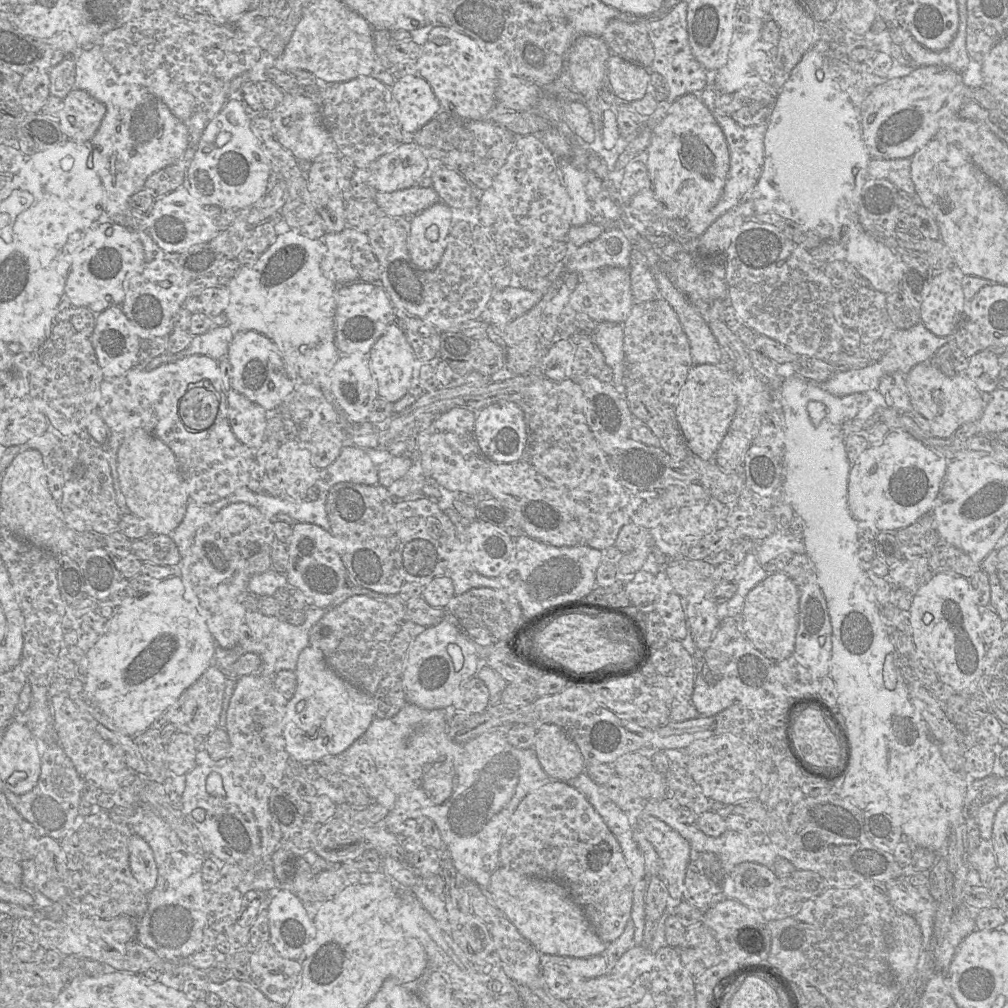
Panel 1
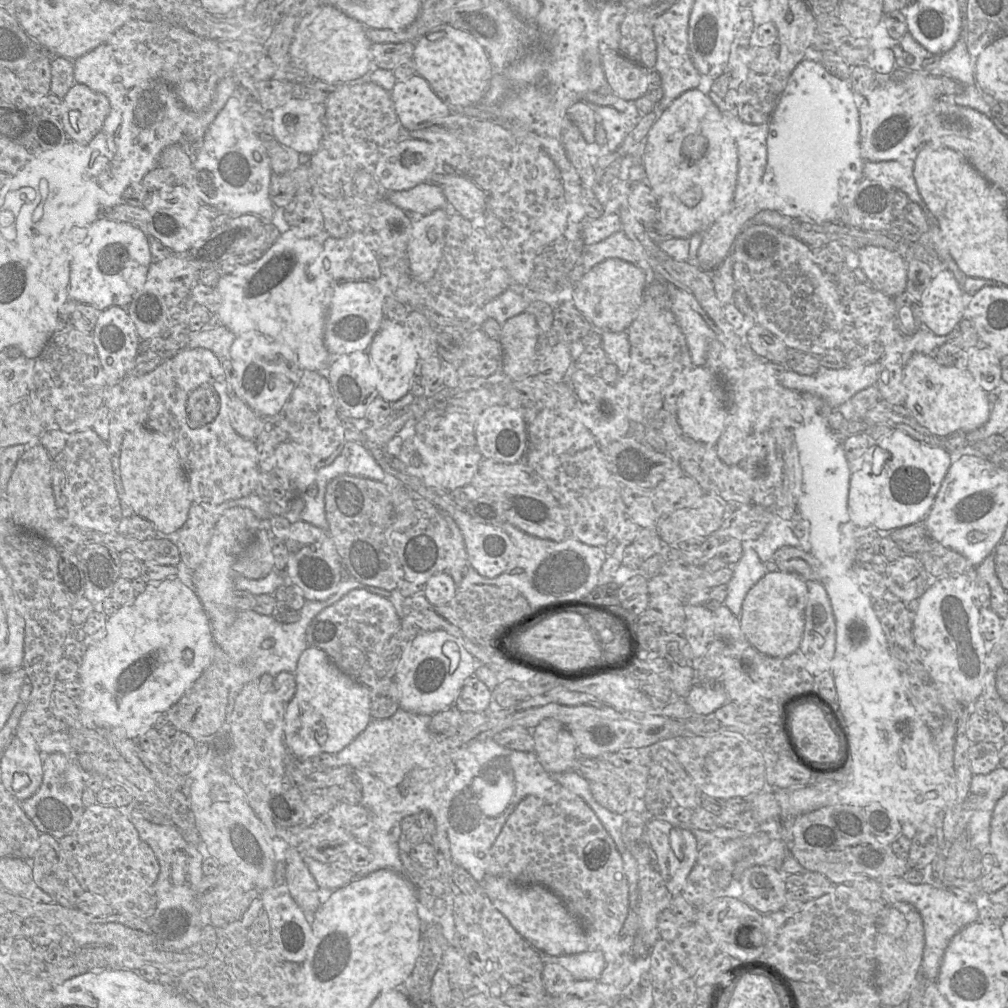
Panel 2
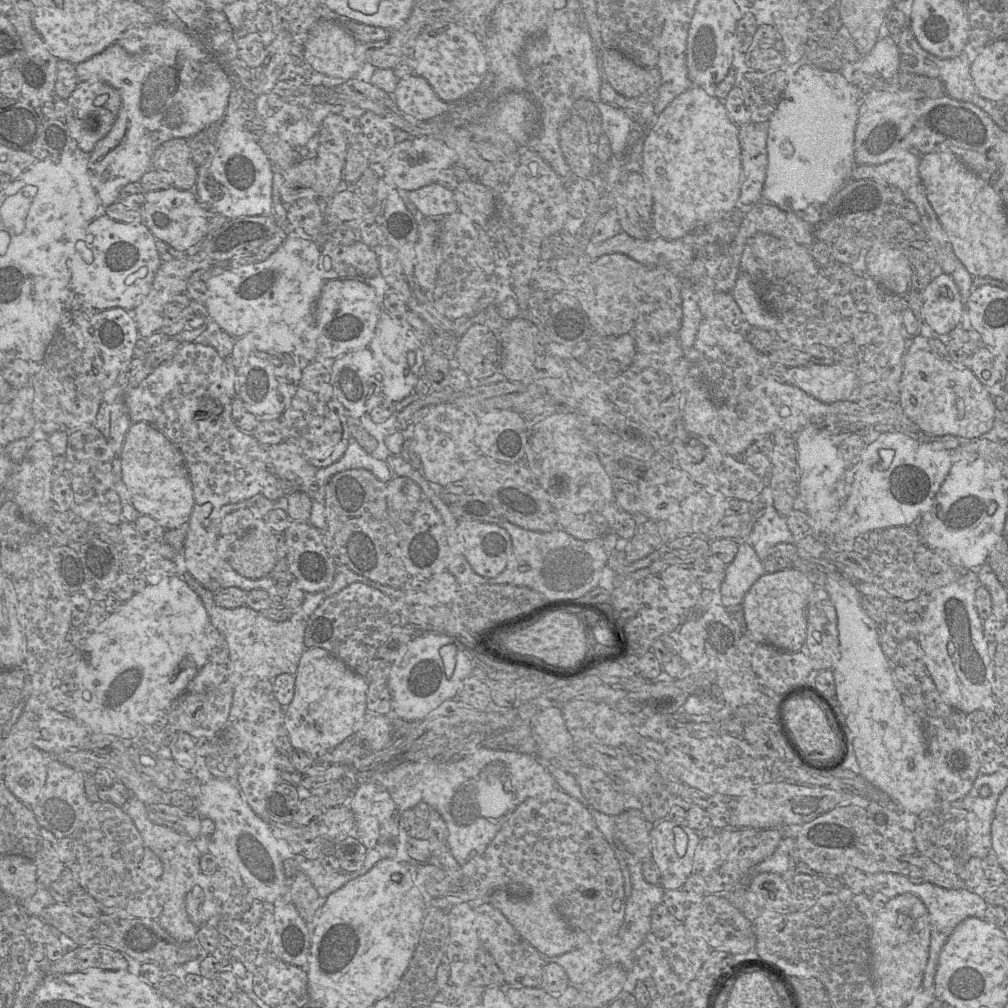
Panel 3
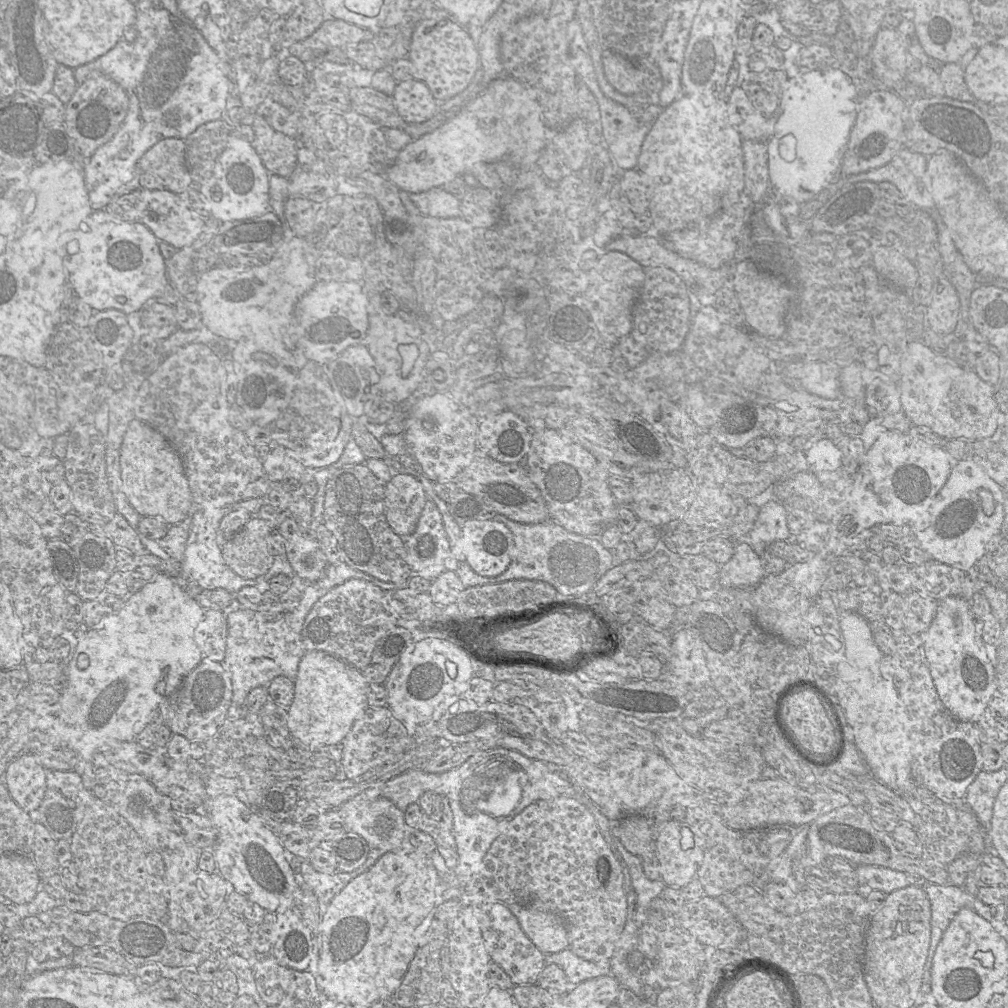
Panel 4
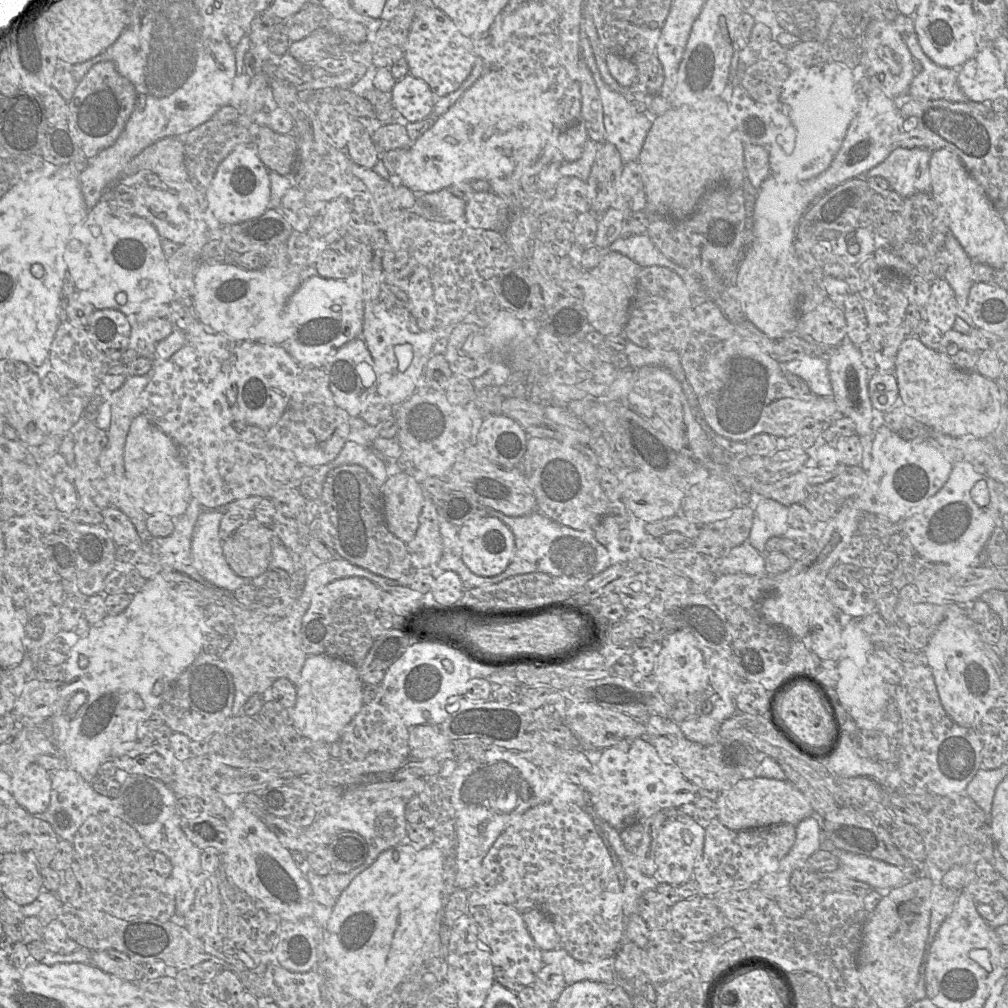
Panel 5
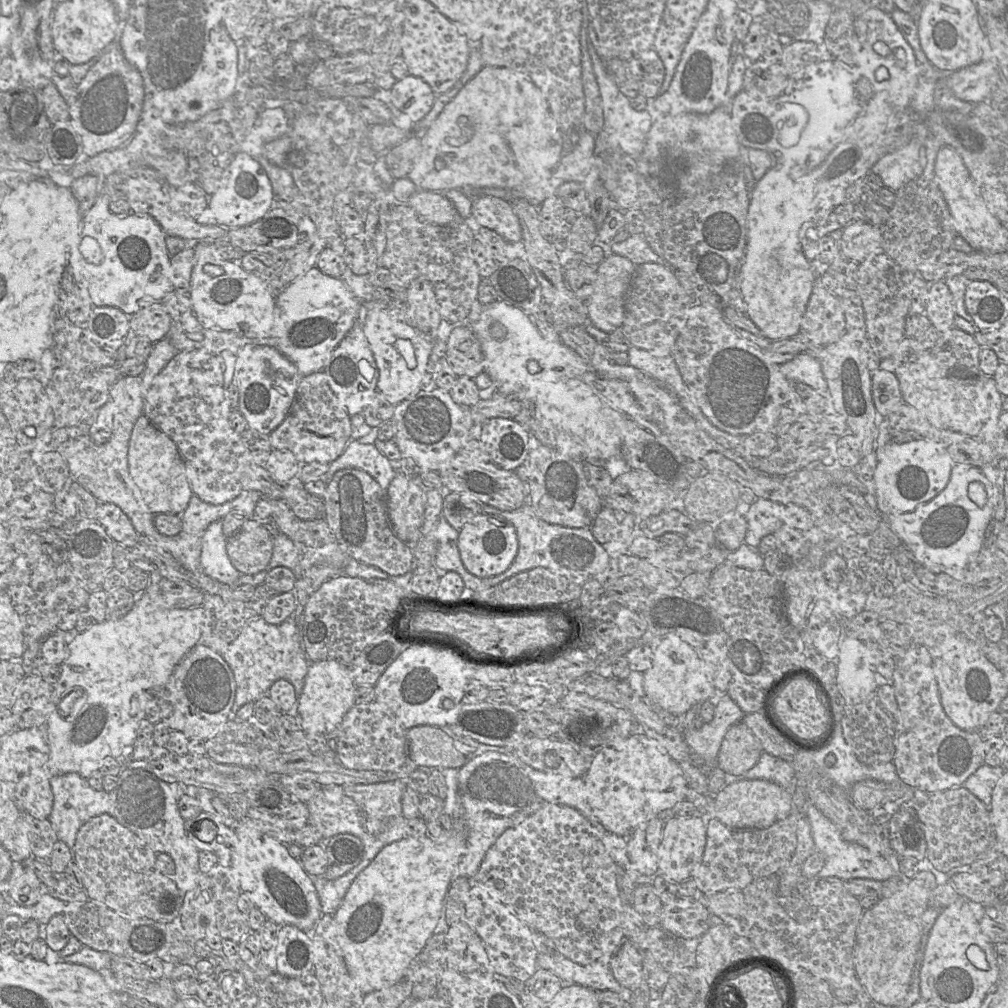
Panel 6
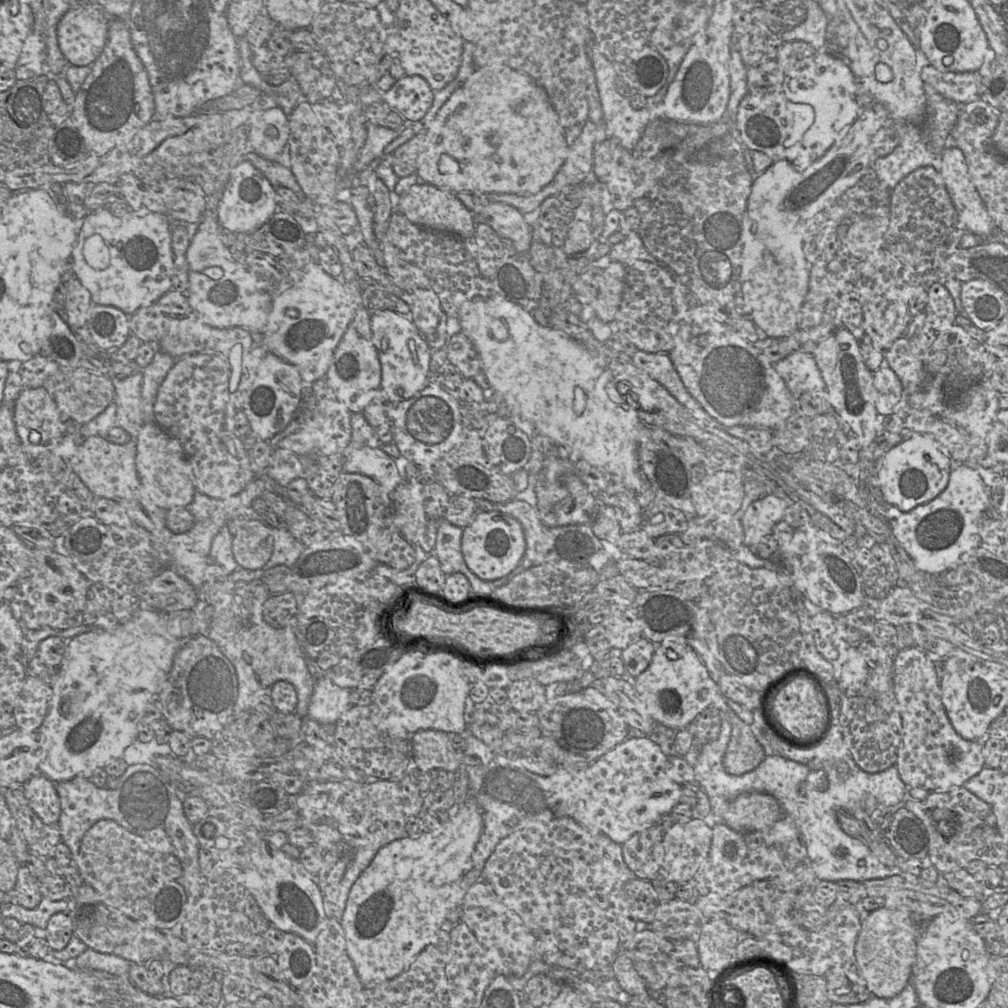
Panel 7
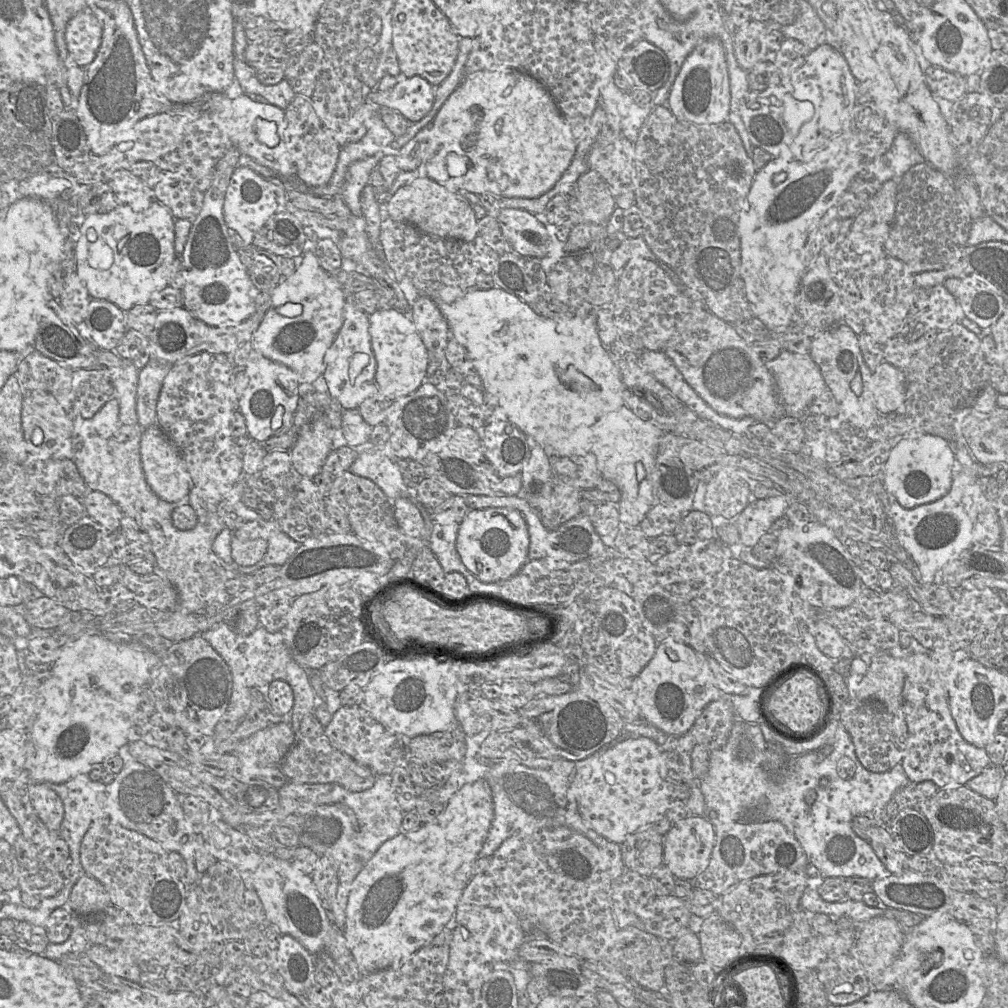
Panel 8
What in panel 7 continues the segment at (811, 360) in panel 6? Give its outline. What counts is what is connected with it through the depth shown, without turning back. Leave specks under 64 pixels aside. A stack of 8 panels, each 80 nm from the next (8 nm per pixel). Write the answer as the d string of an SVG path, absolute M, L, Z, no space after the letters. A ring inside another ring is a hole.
M792 352L774 363L774 368L785 381L794 399L807 391L825 390L825 382L813 354Z

